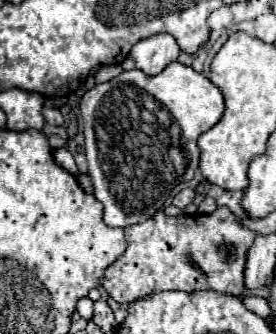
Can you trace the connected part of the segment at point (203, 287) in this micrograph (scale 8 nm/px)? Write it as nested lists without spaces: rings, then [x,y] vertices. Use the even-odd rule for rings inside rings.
[[[216,207],[214,213],[208,215],[176,215],[168,217],[164,211],[158,211],[146,223],[136,223],[124,229],[126,235],[126,251],[104,271],[102,287],[108,295],[120,305],[134,303],[152,293],[160,291],[216,291],[224,295],[238,297],[244,291],[244,265],[246,251],[252,247],[258,233],[242,227],[240,219],[228,207]]]

